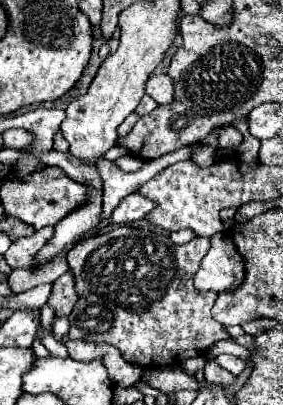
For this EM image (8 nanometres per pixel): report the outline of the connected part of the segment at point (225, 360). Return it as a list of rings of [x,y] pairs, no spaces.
[[[221,354],[215,358],[219,362],[219,366],[223,366],[225,370],[229,370],[231,374],[239,376],[245,368],[245,360],[243,358],[237,358],[237,356],[229,356],[229,354]]]

